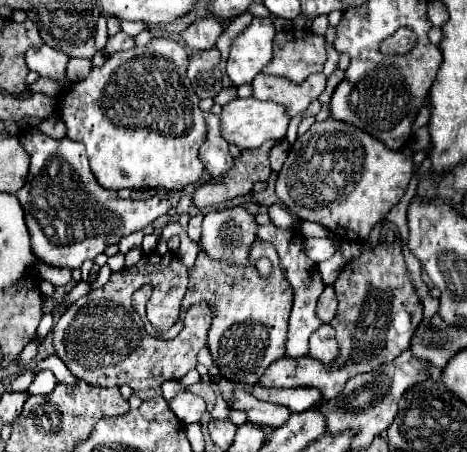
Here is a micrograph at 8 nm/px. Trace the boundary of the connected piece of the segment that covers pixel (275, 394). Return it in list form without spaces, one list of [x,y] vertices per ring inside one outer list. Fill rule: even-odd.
[[[254,385],[250,389],[250,393],[254,397],[258,397],[260,401],[282,405],[282,407],[290,409],[292,413],[302,413],[306,409],[318,407],[324,401],[324,397],[322,397],[322,393],[318,393],[318,389],[264,389],[264,387]]]

